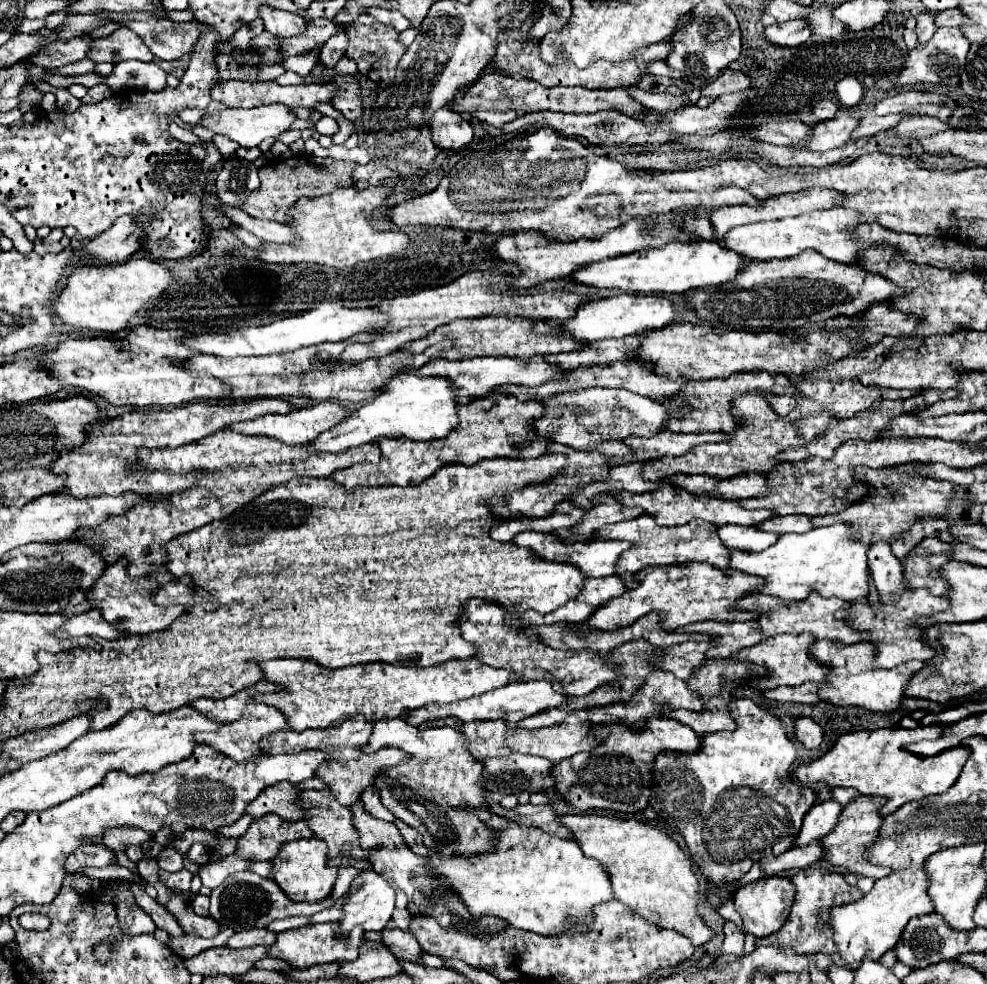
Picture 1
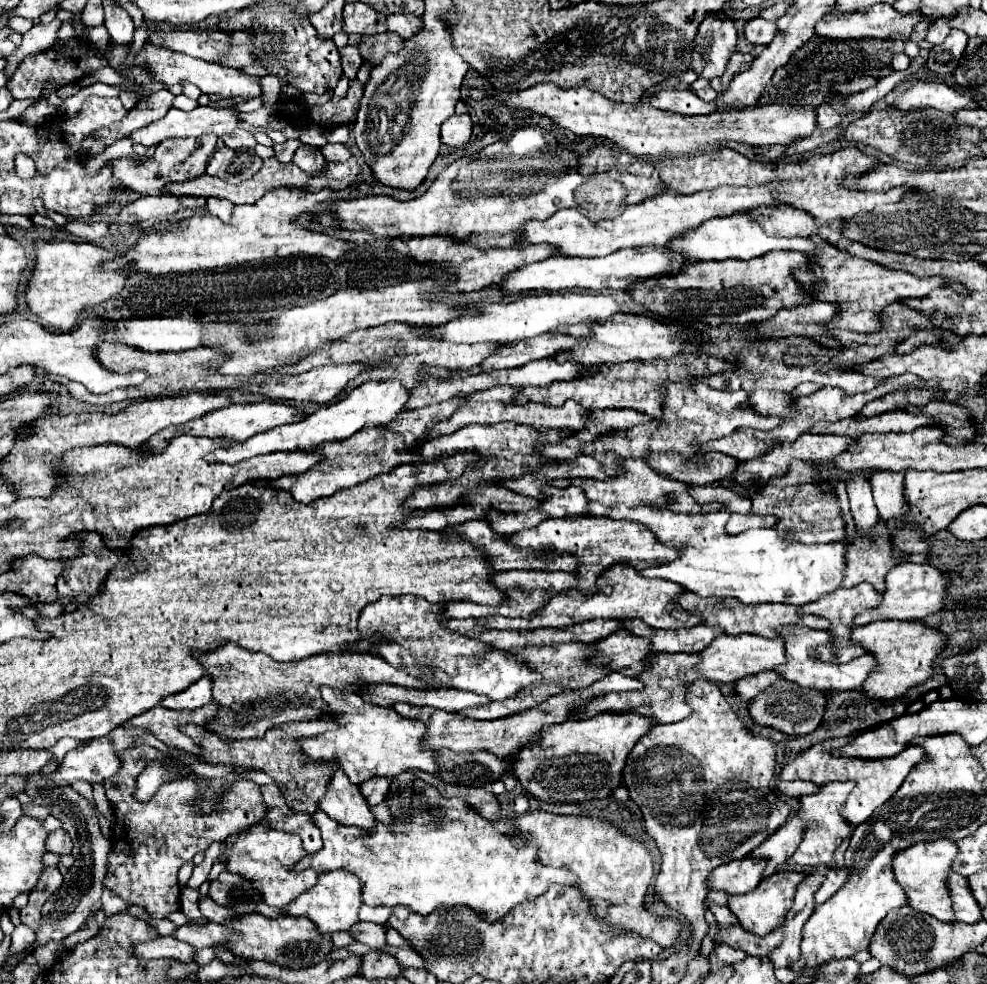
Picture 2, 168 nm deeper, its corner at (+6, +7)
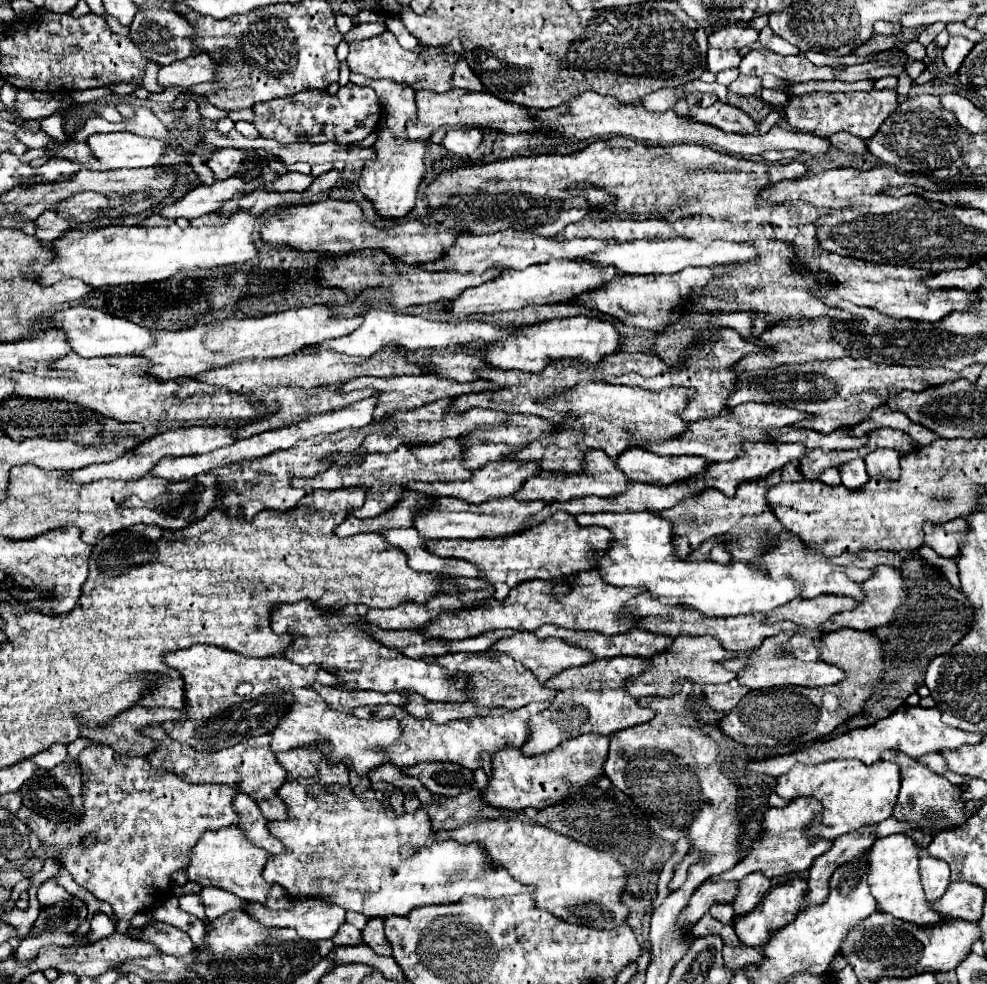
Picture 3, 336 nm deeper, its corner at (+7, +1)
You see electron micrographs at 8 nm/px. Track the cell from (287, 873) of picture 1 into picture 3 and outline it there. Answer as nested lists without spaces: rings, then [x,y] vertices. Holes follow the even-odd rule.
[[[222,827],[216,831],[206,831],[204,837],[198,839],[196,847],[192,849],[192,859],[188,867],[184,867],[184,873],[188,881],[194,881],[202,887],[218,887],[230,891],[248,903],[266,903],[266,893],[272,887],[262,879],[266,857],[268,853],[250,845],[238,827]]]

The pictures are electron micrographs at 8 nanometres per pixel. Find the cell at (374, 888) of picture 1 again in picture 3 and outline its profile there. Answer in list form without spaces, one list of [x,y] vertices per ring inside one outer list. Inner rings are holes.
[[[274,885],[268,891],[268,901],[264,905],[260,903],[248,903],[244,907],[244,911],[254,917],[256,921],[260,921],[266,927],[292,927],[298,931],[298,935],[302,939],[308,941],[320,941],[320,939],[332,939],[332,935],[338,931],[338,927],[344,923],[344,915],[346,911],[338,905],[332,905],[324,899],[302,899],[302,901],[294,901],[290,899],[284,889],[280,885]]]

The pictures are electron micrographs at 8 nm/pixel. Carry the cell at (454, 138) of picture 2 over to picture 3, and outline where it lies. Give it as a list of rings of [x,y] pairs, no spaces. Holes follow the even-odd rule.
[[[458,129],[458,131],[448,131],[442,147],[448,149],[450,153],[458,157],[468,157],[472,155],[482,143],[482,131],[480,129]]]

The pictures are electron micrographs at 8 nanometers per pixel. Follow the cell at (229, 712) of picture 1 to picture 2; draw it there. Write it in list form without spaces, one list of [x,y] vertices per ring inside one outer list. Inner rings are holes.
[[[205,675],[199,681],[195,681],[189,689],[185,689],[183,693],[169,695],[165,701],[161,701],[161,705],[165,705],[167,709],[175,709],[175,711],[199,709],[199,707],[203,707],[203,705],[213,701],[211,687],[213,687],[213,681],[211,681],[209,675]]]

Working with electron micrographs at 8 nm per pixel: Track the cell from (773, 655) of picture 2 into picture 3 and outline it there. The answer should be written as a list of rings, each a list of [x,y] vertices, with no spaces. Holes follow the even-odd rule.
[[[678,635],[672,641],[672,647],[668,647],[668,651],[662,651],[660,655],[654,655],[650,659],[652,663],[652,671],[644,671],[644,675],[640,675],[640,679],[632,679],[632,683],[628,683],[628,693],[634,697],[668,697],[674,691],[678,691],[676,681],[678,679],[688,679],[692,683],[698,685],[706,685],[706,683],[728,683],[730,679],[734,679],[732,671],[726,671],[722,667],[722,661],[726,659],[734,659],[734,653],[726,651],[720,647],[720,643],[712,637],[692,637],[692,635]]]

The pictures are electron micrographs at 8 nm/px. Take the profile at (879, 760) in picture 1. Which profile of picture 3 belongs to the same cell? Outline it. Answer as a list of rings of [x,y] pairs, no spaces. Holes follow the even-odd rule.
[[[854,759],[826,761],[820,765],[796,763],[788,775],[776,781],[778,797],[792,801],[796,797],[814,797],[822,803],[820,813],[808,825],[808,835],[834,841],[836,837],[856,831],[868,823],[880,823],[892,815],[896,795],[900,789],[900,769],[896,763],[864,765]]]

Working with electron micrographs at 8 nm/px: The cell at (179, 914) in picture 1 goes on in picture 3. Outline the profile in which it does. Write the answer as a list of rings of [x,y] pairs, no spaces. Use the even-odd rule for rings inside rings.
[[[90,745],[90,747],[86,747],[86,749],[80,753],[78,763],[80,763],[80,769],[82,769],[82,795],[84,795],[84,815],[82,815],[80,819],[74,819],[72,823],[58,823],[58,821],[52,821],[52,819],[48,819],[48,817],[38,815],[36,811],[32,811],[32,809],[28,809],[28,807],[24,807],[24,805],[18,809],[16,817],[18,817],[24,825],[28,825],[30,831],[34,831],[34,835],[40,839],[40,843],[44,843],[44,845],[54,847],[54,849],[60,851],[60,857],[58,857],[58,859],[60,859],[60,865],[72,875],[72,879],[74,879],[80,887],[88,889],[94,897],[98,897],[98,899],[102,899],[102,901],[108,901],[108,903],[112,905],[112,909],[114,909],[114,913],[116,913],[116,917],[118,917],[116,929],[118,929],[120,933],[124,933],[124,931],[128,929],[128,921],[130,921],[130,917],[132,917],[134,913],[150,913],[150,911],[154,911],[156,907],[160,907],[160,905],[170,897],[168,893],[162,893],[162,891],[166,891],[166,889],[170,887],[170,875],[172,875],[174,871],[184,869],[184,867],[188,865],[188,861],[190,861],[188,855],[190,855],[192,847],[196,845],[196,841],[200,839],[200,835],[202,835],[204,831],[216,831],[216,829],[220,829],[220,827],[230,827],[230,825],[236,821],[236,813],[234,813],[234,809],[232,809],[232,799],[234,799],[236,791],[234,791],[232,787],[228,787],[228,785],[212,785],[212,783],[206,783],[206,785],[190,785],[190,783],[184,783],[184,781],[182,781],[178,775],[174,775],[174,773],[162,773],[162,775],[160,775],[160,771],[156,771],[156,769],[150,767],[150,761],[148,761],[146,757],[116,755],[116,751],[112,751],[112,747],[108,747],[108,745]],[[84,837],[94,837],[96,843],[94,843],[92,847],[84,847],[84,845],[82,845]]]

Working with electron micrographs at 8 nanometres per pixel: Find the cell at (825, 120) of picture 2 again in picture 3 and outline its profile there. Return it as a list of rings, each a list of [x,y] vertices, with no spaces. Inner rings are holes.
[[[834,133],[830,137],[830,143],[838,149],[842,149],[844,153],[848,155],[866,155],[868,153],[868,147],[862,139],[856,139],[852,135],[846,135],[846,133]]]

